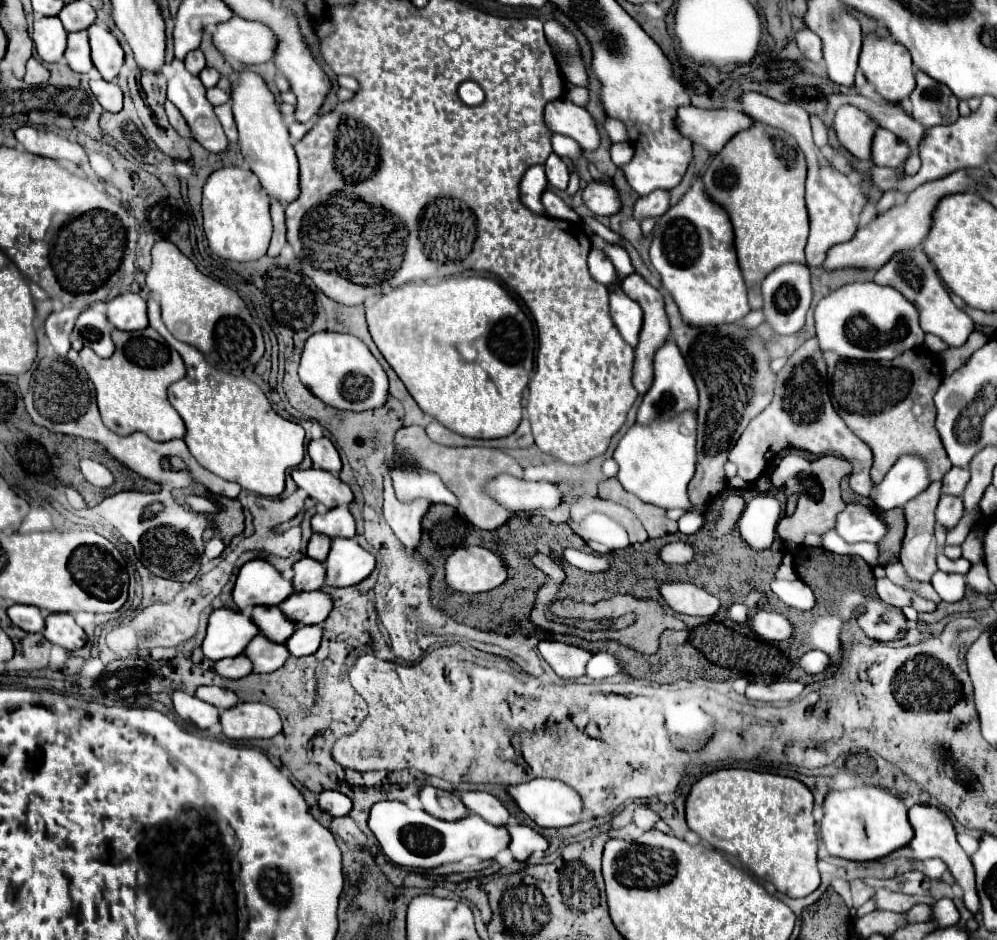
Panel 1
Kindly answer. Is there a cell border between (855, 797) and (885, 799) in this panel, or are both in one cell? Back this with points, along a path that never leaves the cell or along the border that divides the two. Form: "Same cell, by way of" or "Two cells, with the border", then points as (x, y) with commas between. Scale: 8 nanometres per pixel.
Same cell, by way of (870, 804)

